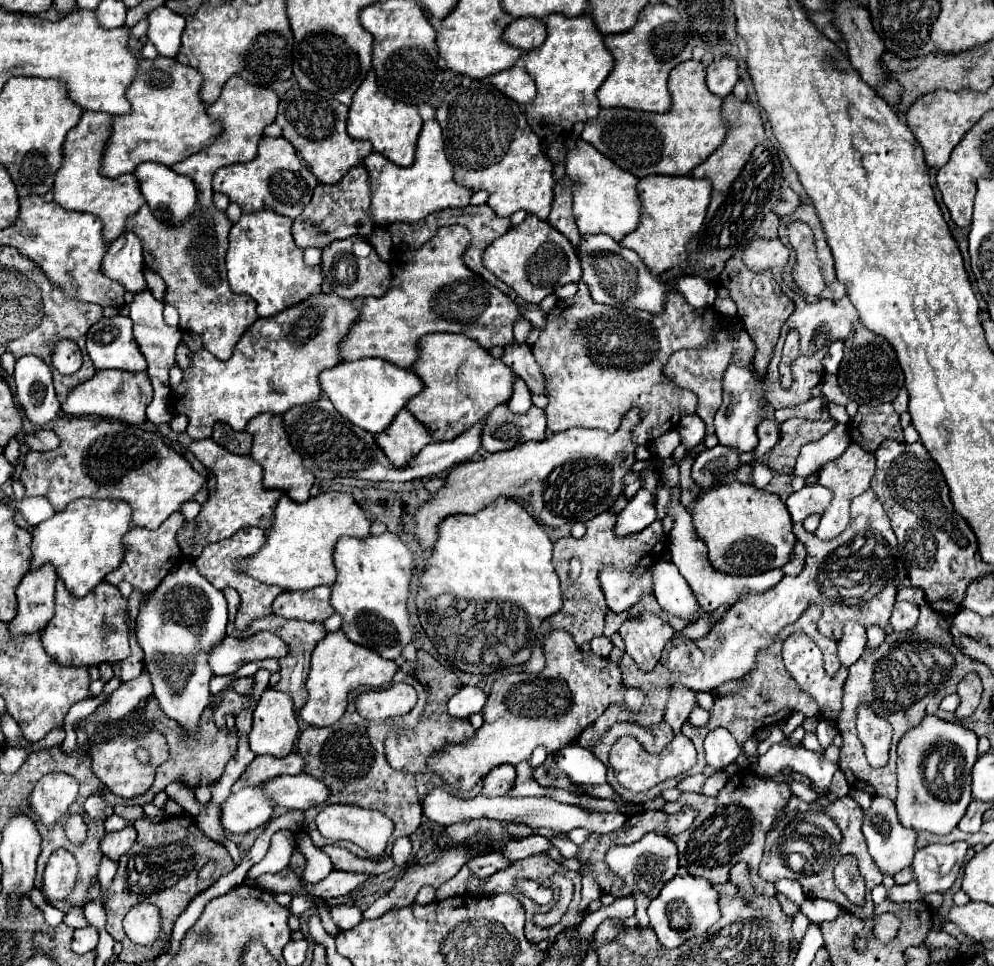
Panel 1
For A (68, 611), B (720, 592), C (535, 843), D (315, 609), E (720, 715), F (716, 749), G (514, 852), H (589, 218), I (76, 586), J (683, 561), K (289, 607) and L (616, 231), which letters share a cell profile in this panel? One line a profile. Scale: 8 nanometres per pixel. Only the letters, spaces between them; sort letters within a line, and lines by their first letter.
A
B J
C G
D K
E
F
H L
I

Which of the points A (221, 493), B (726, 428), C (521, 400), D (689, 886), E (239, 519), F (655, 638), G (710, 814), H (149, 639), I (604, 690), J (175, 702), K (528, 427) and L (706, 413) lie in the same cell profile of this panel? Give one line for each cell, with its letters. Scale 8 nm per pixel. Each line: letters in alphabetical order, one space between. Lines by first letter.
A E
B
C
D
F
G
H J
I
K
L

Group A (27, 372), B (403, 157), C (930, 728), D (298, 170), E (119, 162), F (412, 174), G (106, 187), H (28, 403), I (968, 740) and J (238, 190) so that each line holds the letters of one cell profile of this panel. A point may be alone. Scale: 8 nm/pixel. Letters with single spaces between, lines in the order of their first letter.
A H
B
C I
D J
E
F
G

